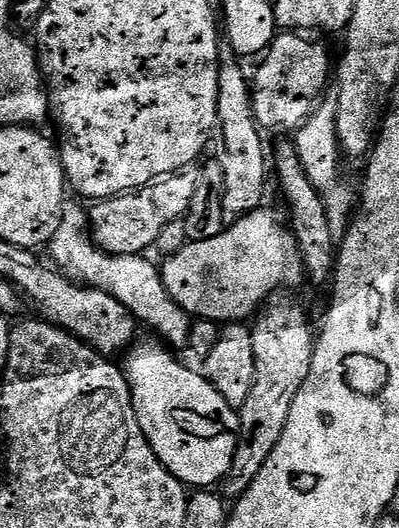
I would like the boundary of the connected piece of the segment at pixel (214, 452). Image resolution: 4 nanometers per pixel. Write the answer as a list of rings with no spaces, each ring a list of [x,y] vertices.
[[[153,340],[133,344],[125,354],[125,363],[122,363],[144,436],[165,469],[181,483],[192,489],[215,488],[232,468],[236,448],[242,442],[239,412],[226,402],[203,374],[190,371],[172,355],[174,353],[165,344]]]

